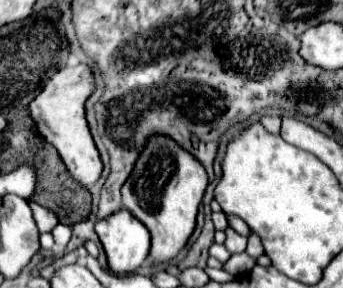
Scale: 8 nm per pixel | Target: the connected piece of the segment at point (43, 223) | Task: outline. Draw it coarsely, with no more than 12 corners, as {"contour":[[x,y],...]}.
{"contour":[[28,203],[40,233],[50,233],[58,219],[52,211]]}

